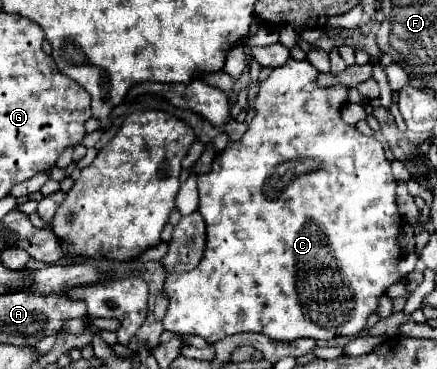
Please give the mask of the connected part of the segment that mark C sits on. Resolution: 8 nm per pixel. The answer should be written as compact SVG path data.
M288 58L286 64L274 68L274 70L270 72L270 76L260 84L260 92L258 92L258 96L256 96L256 100L254 100L256 116L254 116L254 120L250 122L246 134L244 134L238 142L230 142L222 152L216 154L216 160L212 162L212 170L210 170L210 172L198 174L198 192L200 192L200 208L198 208L198 212L202 214L202 218L204 218L204 222L206 222L208 244L206 244L206 252L204 252L202 262L200 262L194 270L184 272L184 274L176 274L176 272L174 272L174 274L168 274L168 276L166 276L164 290L162 290L162 292L168 296L168 314L166 314L164 322L162 322L162 324L164 324L164 330L176 332L176 334L196 334L196 336L206 338L210 344L214 344L214 342L218 342L218 340L222 340L222 338L226 338L226 336L240 334L240 332L258 332L258 334L264 334L264 336L268 336L270 340L276 340L276 342L290 342L290 340L296 340L296 338L330 340L330 338L334 338L334 336L356 336L356 334L366 326L366 318L368 318L372 312L376 312L378 296L384 294L384 292L388 290L390 284L402 280L402 276L396 272L396 262L402 258L400 246L398 246L398 242L396 242L396 238L398 238L398 234L400 234L400 230L402 230L402 218L400 218L398 208L396 208L396 180L394 180L394 176L392 176L390 162L388 162L388 158L386 158L386 154L384 154L382 144L380 144L376 138L370 138L370 136L360 134L354 126L346 124L346 122L340 118L340 108L342 108L342 104L346 102L346 88L340 86L340 84L336 84L336 86L332 86L332 88L320 88L320 86L316 84L316 76L318 76L318 70L316 70L308 60L298 62L298 60L294 60L294 58Z

